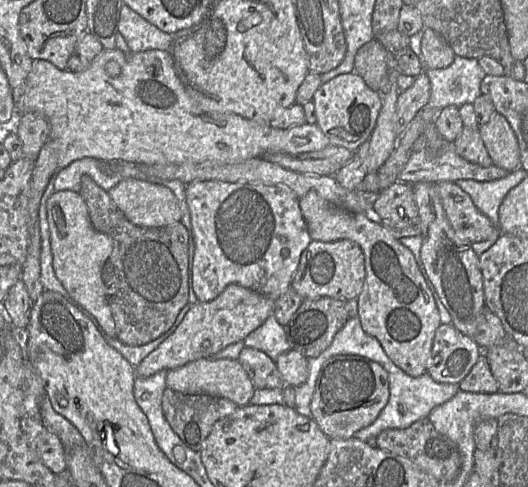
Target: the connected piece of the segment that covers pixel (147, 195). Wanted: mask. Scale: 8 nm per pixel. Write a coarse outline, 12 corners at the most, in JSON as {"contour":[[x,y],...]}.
{"contour":[[127,178],[108,193],[134,225],[181,221],[163,185]]}

